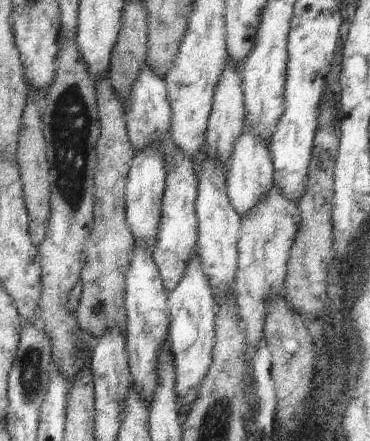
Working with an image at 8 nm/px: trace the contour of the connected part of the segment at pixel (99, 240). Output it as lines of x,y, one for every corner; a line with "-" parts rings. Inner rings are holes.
110,77
97,80
100,112
100,137
98,140
99,171
95,190
96,219
92,235
87,239
86,264
82,270
82,299
76,314
83,330
101,338
111,327
125,331
127,326
126,284
131,259
137,244
126,217
126,194
130,175
130,162
137,154
130,141
128,122
123,101
117,96

